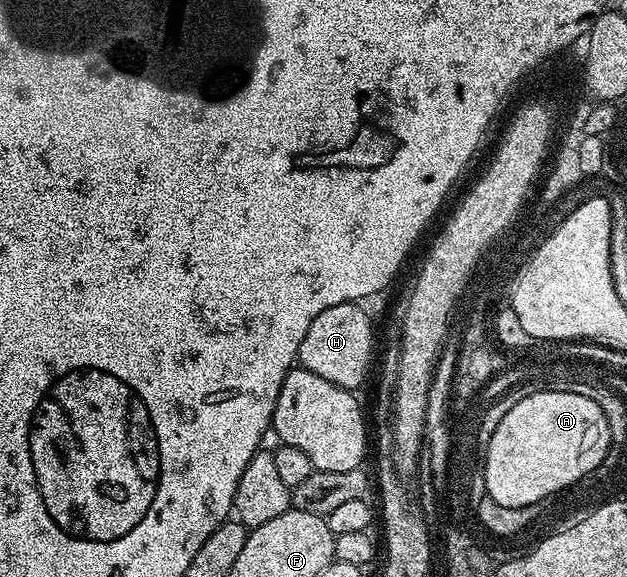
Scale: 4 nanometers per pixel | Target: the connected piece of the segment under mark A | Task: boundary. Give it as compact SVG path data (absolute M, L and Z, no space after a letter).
M536 392L513 405L496 426L487 446L488 495L502 506L526 507L577 483L582 471L594 467L602 459L602 451L606 451L606 423L598 415L599 408L588 397L574 392Z

